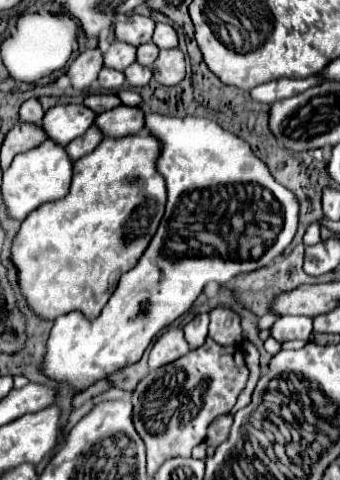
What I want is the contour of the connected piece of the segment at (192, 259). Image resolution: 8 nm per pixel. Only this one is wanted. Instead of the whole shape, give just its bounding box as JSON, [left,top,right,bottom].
[40,112,296,390]

